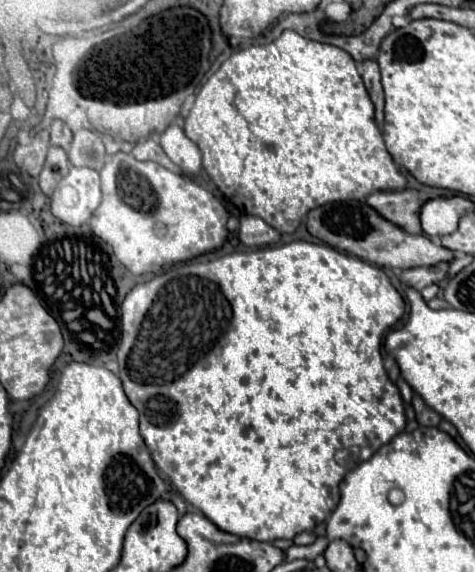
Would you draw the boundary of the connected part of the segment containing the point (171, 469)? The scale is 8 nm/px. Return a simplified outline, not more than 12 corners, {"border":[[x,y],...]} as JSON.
{"border":[[289,242],[121,306],[155,464],[313,530],[405,430],[387,274]]}

